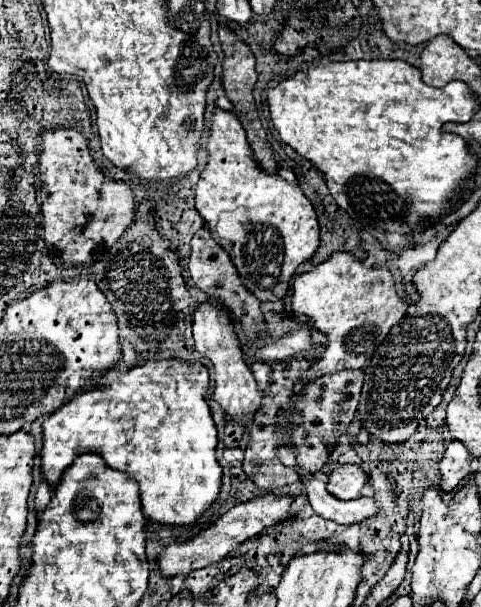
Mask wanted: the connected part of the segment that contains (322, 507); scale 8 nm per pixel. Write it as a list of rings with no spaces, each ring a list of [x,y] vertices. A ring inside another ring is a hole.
[[[303,474],[303,484],[307,490],[309,504],[313,510],[337,524],[355,524],[361,522],[377,512],[377,504],[373,498],[359,498],[359,500],[339,500],[331,496],[321,480],[317,480],[313,474]]]

